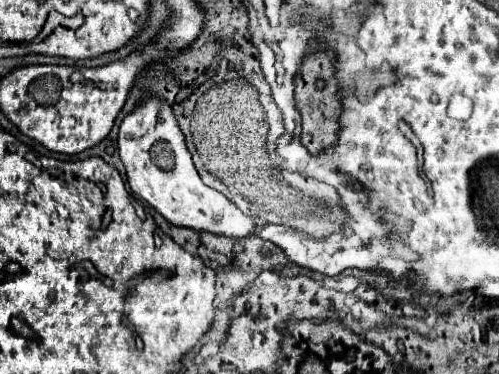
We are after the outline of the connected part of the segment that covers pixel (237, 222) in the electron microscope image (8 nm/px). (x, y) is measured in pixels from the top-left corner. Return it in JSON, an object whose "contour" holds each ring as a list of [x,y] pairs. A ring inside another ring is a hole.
{"contour":[[[145,91],[141,95],[141,101],[135,105],[135,109],[123,119],[121,127],[119,127],[119,157],[125,165],[127,171],[127,181],[129,187],[135,195],[139,195],[141,199],[145,199],[151,207],[155,207],[169,223],[173,225],[183,225],[183,227],[191,227],[195,231],[211,231],[217,235],[227,235],[227,237],[245,237],[249,233],[245,233],[245,221],[249,221],[251,217],[245,217],[245,213],[241,213],[241,209],[227,199],[221,191],[207,187],[199,175],[197,169],[191,163],[191,153],[185,145],[185,137],[183,131],[179,127],[179,121],[173,113],[173,107],[163,101],[161,97]]]}

